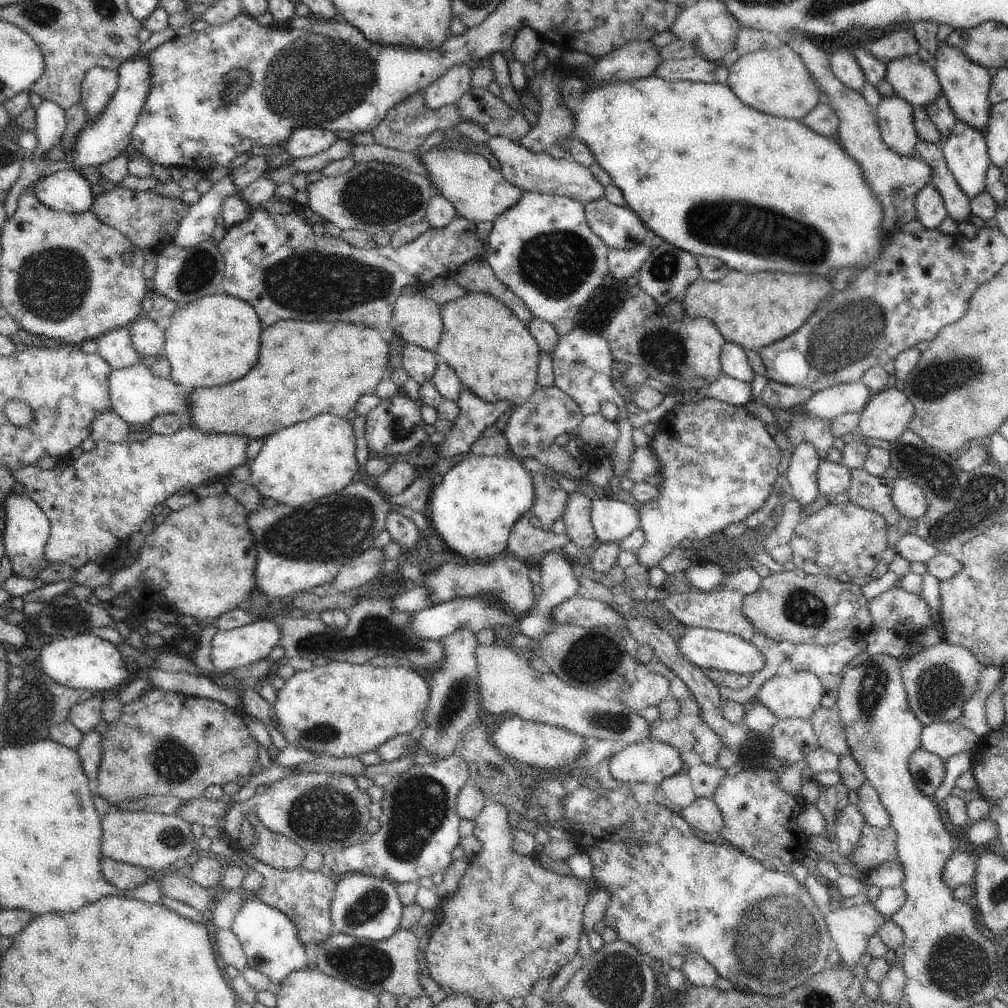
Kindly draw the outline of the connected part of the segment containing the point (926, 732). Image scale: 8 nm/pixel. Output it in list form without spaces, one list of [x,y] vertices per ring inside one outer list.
[[[956,721],[929,724],[921,732],[921,747],[947,761],[964,750],[972,750],[975,734]]]

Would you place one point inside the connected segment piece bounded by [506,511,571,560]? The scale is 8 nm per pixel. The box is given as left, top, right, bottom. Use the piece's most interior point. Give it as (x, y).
(525, 541)

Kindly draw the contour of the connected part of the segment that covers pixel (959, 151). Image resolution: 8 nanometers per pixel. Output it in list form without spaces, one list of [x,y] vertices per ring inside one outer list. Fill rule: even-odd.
[[[957,120],[942,150],[950,174],[970,200],[986,191],[985,178],[991,160],[984,132]]]

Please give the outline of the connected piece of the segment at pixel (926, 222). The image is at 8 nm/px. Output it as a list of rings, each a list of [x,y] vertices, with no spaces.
[[[928,184],[915,196],[916,219],[927,229],[938,229],[942,220],[949,216],[944,199],[938,189]]]

